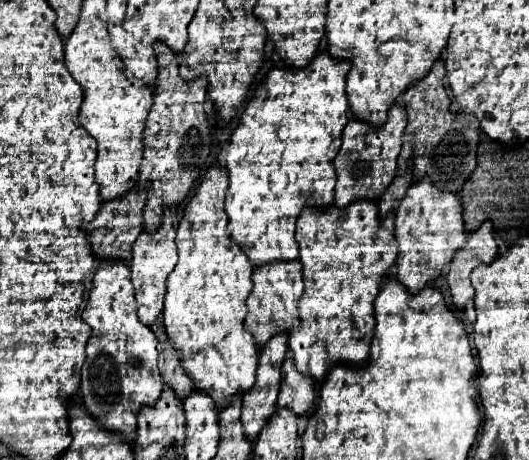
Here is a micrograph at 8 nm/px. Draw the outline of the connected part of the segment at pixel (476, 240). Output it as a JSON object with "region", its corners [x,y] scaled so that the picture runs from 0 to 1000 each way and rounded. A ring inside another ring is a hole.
{"region":[[[913,483],[905,500],[887,509],[887,522],[875,543],[868,543],[849,578],[845,613],[853,652],[864,674],[879,674],[887,652],[894,648],[894,622],[890,622],[890,591],[905,574],[928,574],[940,561],[940,526],[932,513],[928,483]]]}

